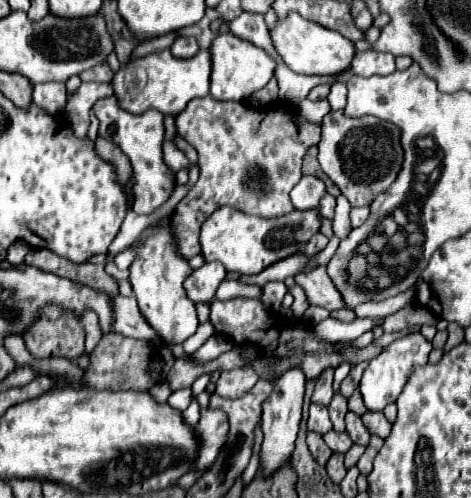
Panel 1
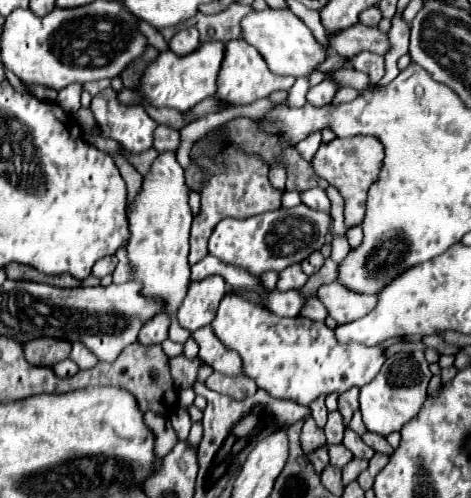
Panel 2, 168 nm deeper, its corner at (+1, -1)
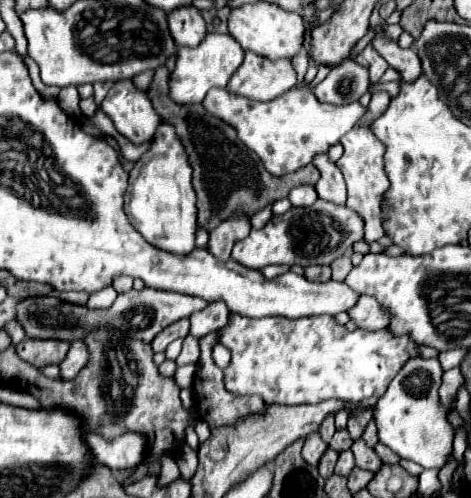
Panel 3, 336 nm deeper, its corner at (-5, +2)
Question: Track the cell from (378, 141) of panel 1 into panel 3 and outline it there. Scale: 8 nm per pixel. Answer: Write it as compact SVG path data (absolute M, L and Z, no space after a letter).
M377 91L372 94L369 103L369 113L359 121L359 127L349 131L341 139L343 155L337 161L337 167L343 171L343 177L345 177L345 183L347 183L347 191L349 191L347 207L353 209L357 215L361 215L361 219L365 221L365 241L377 241L381 235L385 235L385 231L381 227L381 223L383 223L381 197L383 197L383 193L389 187L389 179L387 179L387 175L383 171L385 147L383 147L383 143L379 139L375 139L375 135L367 129L367 125L369 125L371 119L379 117L385 111L385 107L388 107L391 101L390 98L391 95L387 91Z

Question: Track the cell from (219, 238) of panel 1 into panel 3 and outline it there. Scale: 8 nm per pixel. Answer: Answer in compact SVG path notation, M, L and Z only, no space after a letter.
M315 201L311 207L291 207L283 215L273 215L265 227L253 229L249 237L237 241L231 251L231 259L249 267L263 269L267 265L329 265L343 255L355 241L363 239L363 221L355 211L345 205L329 201Z

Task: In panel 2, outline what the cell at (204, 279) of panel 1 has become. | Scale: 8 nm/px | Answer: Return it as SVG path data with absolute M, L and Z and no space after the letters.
M211 276L211 278L205 278L203 282L191 284L183 304L177 310L179 324L189 332L209 326L225 294L227 294L227 286L221 276Z

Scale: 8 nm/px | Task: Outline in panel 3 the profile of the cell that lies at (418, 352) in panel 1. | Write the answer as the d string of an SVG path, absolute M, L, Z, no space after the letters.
M409 357L373 411L379 441L391 447L399 457L411 459L425 469L443 467L453 447L453 425L449 421L449 409L445 409L439 399L441 377L443 369L439 359Z

